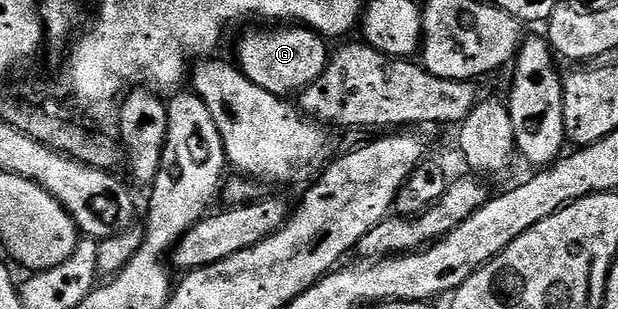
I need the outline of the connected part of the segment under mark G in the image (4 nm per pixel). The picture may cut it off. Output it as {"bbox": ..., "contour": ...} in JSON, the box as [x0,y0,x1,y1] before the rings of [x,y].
{"bbox":[237,24,328,96],"contour":[[[283,24],[267,29],[271,30],[251,30],[239,42],[237,65],[246,78],[265,88],[265,92],[280,96],[294,95],[313,84],[327,67],[328,43],[315,31],[298,24]]]}

